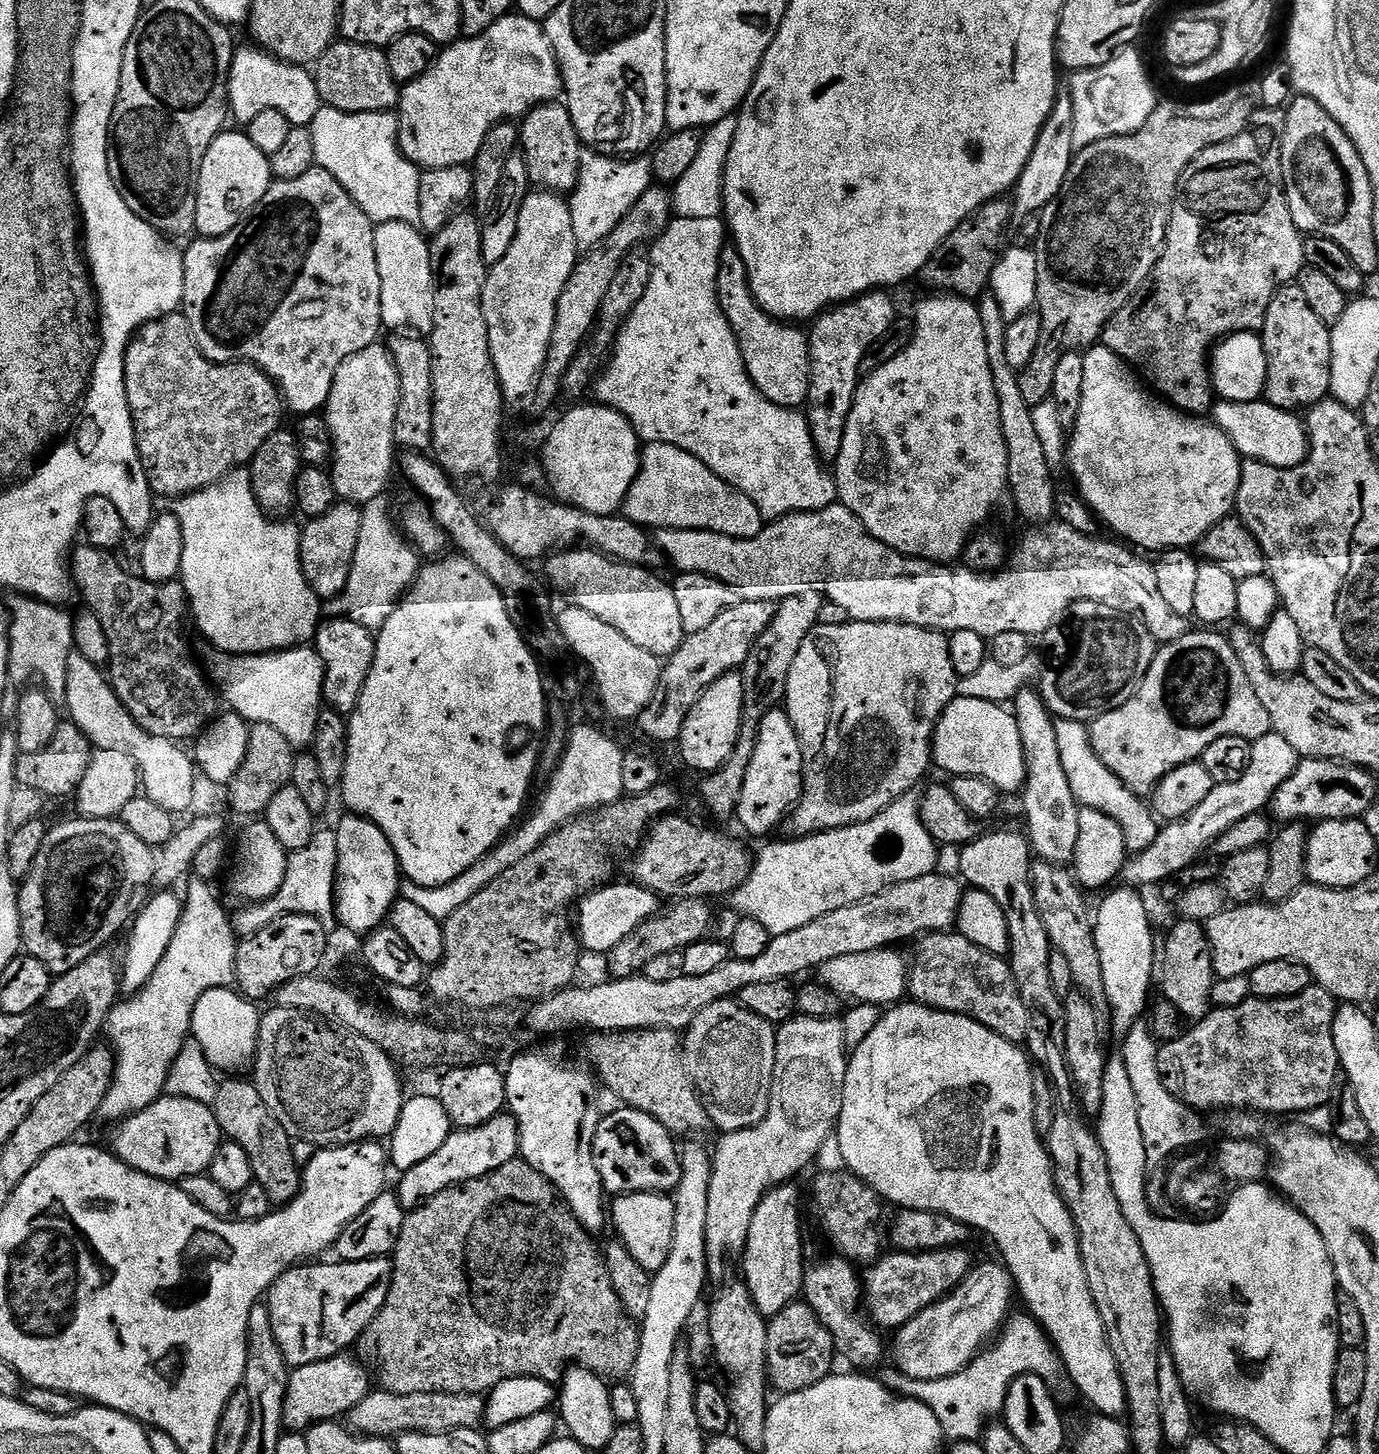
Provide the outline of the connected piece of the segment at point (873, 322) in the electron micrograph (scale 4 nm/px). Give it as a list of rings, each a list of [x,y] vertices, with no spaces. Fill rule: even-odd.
[[[877,290],[866,292],[854,300],[845,300],[820,313],[811,325],[808,349],[812,359],[812,381],[806,401],[806,415],[808,429],[821,461],[835,462],[842,450],[842,438],[846,438],[850,410],[862,379],[860,367],[864,364],[864,351],[874,347],[891,330],[896,320],[896,304],[888,295],[887,291]]]

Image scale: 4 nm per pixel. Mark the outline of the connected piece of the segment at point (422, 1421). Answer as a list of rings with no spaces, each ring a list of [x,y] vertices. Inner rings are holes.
[[[383,1390],[369,1391],[367,1398],[347,1413],[346,1424],[362,1436],[399,1438],[412,1432],[423,1436],[446,1434],[463,1428],[479,1429],[484,1418],[486,1400],[483,1395],[410,1394],[402,1396]]]

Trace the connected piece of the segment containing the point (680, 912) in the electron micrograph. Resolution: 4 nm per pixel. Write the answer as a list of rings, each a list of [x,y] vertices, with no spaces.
[[[682,900],[671,905],[673,908],[661,911],[636,928],[634,934],[622,938],[618,946],[606,953],[608,960],[608,976],[614,980],[625,980],[631,976],[639,976],[650,962],[663,956],[672,958],[683,953],[685,948],[694,946],[700,940],[709,939],[712,928],[712,912],[703,900]]]

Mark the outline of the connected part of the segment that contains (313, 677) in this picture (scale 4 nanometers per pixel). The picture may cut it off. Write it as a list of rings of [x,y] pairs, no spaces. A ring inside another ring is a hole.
[[[315,647],[282,648],[279,652],[258,652],[254,656],[216,654],[210,676],[223,703],[225,700],[227,707],[249,725],[274,726],[296,750],[311,745],[324,699],[324,663]]]

